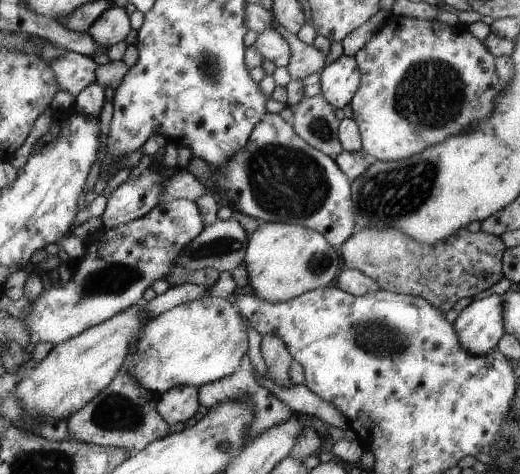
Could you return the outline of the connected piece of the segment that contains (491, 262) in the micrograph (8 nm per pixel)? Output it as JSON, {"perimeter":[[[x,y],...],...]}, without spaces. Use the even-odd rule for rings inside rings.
{"perimeter":[[[466,227],[436,244],[421,244],[397,228],[363,228],[339,247],[346,268],[369,276],[383,291],[424,298],[442,312],[453,309],[461,298],[474,300],[481,290],[504,278],[503,240],[482,231],[469,232]]]}

